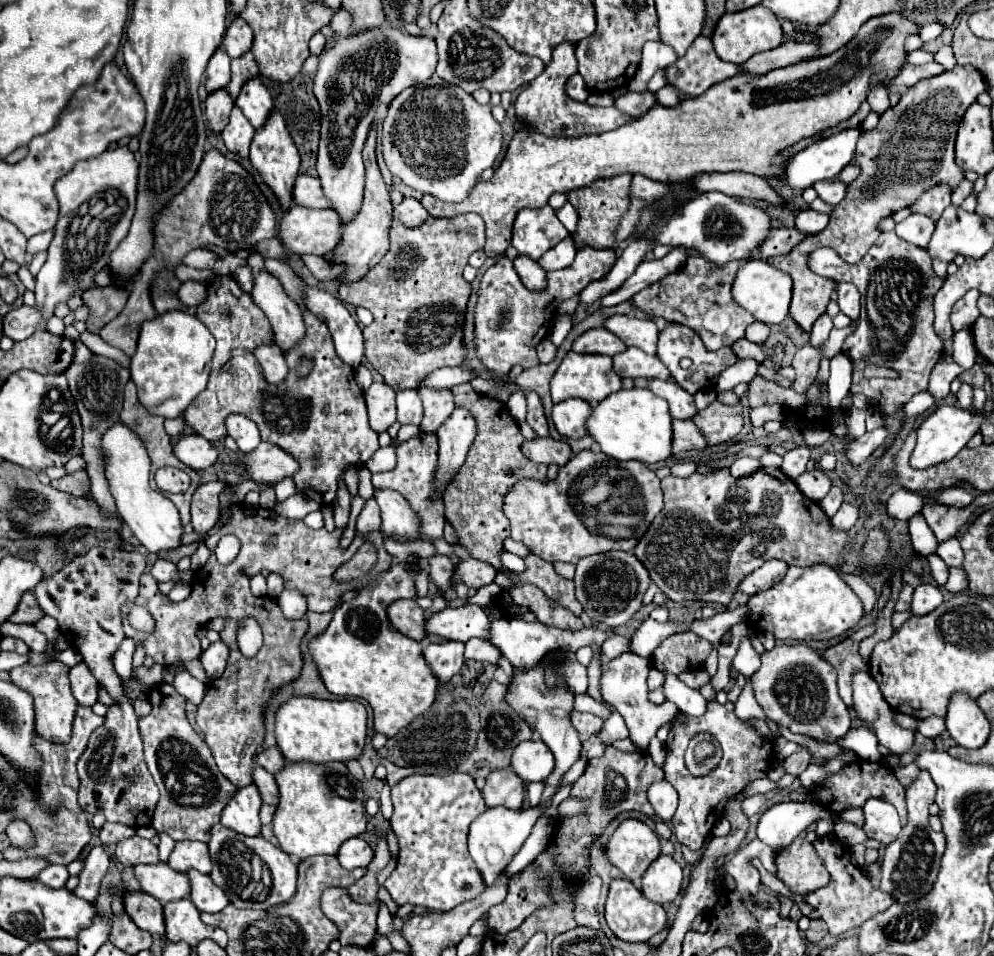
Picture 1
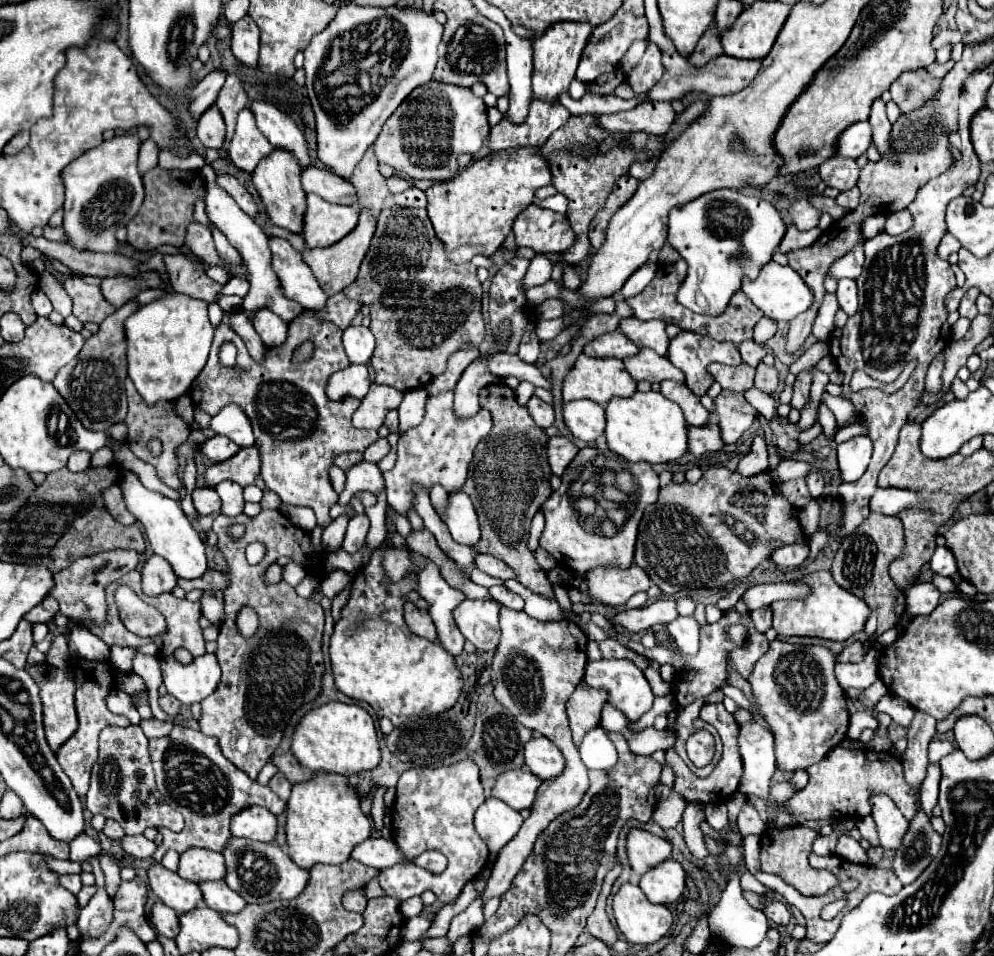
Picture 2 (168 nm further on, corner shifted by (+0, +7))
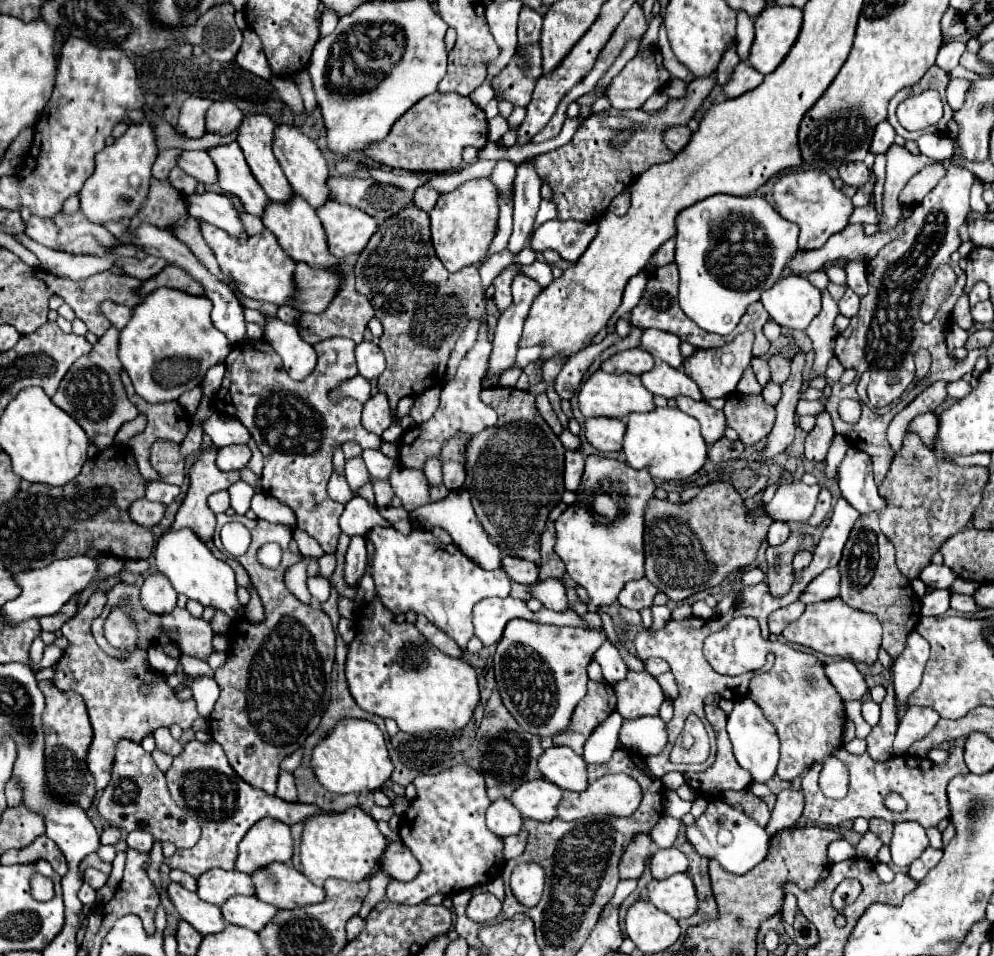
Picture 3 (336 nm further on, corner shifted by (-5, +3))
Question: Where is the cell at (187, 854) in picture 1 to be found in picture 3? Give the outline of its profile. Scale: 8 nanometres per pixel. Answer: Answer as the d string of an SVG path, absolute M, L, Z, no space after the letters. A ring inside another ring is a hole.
M211 869L203 873L197 879L197 883L199 883L197 895L203 901L213 903L217 907L221 907L227 899L235 895L255 895L255 885L253 885L251 875L245 875L239 871Z

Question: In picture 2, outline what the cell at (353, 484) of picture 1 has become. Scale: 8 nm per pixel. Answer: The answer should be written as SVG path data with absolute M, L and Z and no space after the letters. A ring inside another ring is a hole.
M344 453L334 457L334 465L340 467L342 471L348 471L350 467L354 467L354 463L360 463L360 461L362 461L362 453Z

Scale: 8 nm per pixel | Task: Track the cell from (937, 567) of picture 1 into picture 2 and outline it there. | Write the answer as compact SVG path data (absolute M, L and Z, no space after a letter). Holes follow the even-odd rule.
M934 575L932 577L932 583L942 591L942 593L950 593L950 591L956 591L956 585L952 583L950 577L944 577L944 575Z

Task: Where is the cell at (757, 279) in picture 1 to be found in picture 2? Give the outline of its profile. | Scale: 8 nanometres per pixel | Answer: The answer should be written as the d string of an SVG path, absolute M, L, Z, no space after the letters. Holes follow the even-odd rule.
M776 261L766 263L756 279L742 279L742 291L758 309L762 309L766 317L774 321L790 321L798 313L806 311L806 307L810 307L812 303L812 291L808 289L808 285L788 265L780 265Z

